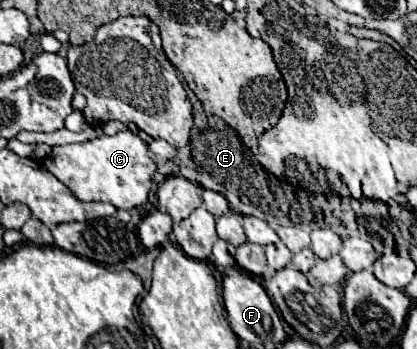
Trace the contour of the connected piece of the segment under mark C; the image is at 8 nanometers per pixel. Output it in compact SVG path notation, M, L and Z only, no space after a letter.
M130 129L118 131L116 135L96 137L84 143L55 146L44 159L46 169L58 177L80 201L106 201L116 209L134 209L148 201L152 187L152 175L156 173L156 163L148 157L146 143Z

